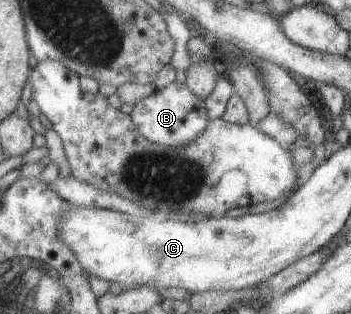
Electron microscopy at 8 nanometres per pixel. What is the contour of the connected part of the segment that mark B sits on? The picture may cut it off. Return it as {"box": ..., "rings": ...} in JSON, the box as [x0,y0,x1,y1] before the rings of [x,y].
{"box":[129,81,209,147],"rings":[[[177,81],[139,99],[129,116],[139,134],[164,147],[178,147],[192,141],[205,128],[209,119],[203,101],[188,89],[186,83]]]}

